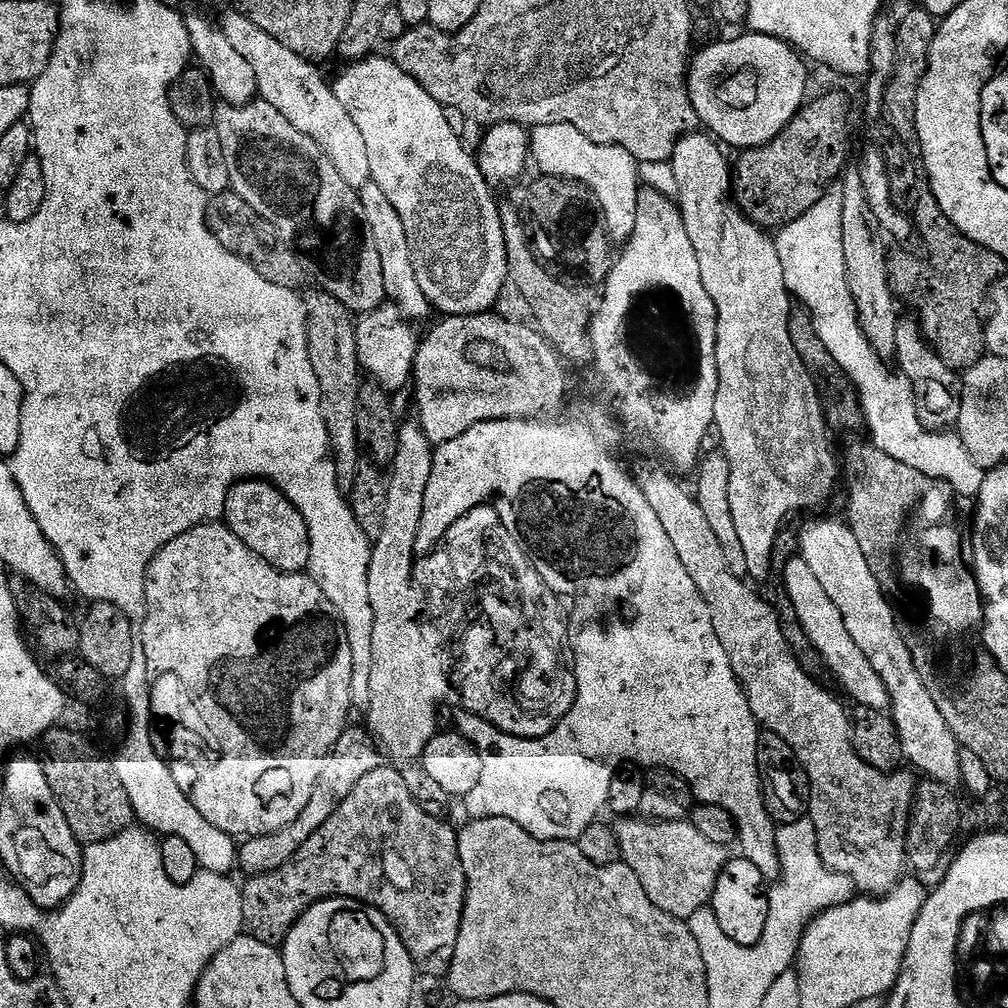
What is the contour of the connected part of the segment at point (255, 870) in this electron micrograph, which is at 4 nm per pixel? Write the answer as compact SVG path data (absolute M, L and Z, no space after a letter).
M349 726L340 735L338 742L332 748L332 753L322 762L322 774L318 774L318 782L314 782L314 794L310 794L310 802L306 806L306 810L302 810L302 814L298 818L294 818L294 822L282 826L282 830L277 832L249 836L239 845L238 868L239 871L245 872L245 877L270 874L270 870L278 870L278 866L286 866L286 862L290 862L294 858L294 854L298 854L298 850L302 850L302 846L306 846L306 841L313 834L318 834L318 830L322 830L322 826L326 826L326 822L330 822L330 814L334 814L334 810L338 810L338 806L342 806L342 802L350 794L350 790L354 790L354 786L358 782L362 782L362 778L366 778L366 774L370 774L370 770L378 770L382 767L382 760L380 760L382 753L376 741L363 727L360 728Z

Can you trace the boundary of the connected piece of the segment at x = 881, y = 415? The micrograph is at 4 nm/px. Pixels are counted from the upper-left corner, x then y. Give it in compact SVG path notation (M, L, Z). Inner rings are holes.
M843 183L831 184L828 193L818 201L802 218L790 222L775 233L774 239L778 258L782 258L782 274L786 278L789 293L803 307L808 309L814 326L818 330L818 338L822 338L826 350L834 354L834 362L842 366L842 370L852 380L856 393L860 395L860 404L864 408L864 419L871 443L878 446L878 450L886 450L890 458L898 458L898 462L906 462L910 470L918 470L932 480L945 480L952 487L957 497L969 496L975 498L980 495L985 469L979 468L970 458L970 450L962 442L962 438L952 430L946 432L929 432L922 426L916 409L916 399L909 386L907 378L902 374L888 376L889 365L880 359L872 349L866 334L860 325L860 319L854 306L854 298L850 298L850 286L846 282L846 257L842 254L842 194Z

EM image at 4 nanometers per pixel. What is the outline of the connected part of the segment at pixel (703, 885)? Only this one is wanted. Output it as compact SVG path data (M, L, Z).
M620 818L615 821L614 827L618 834L621 861L630 866L634 874L638 874L642 890L646 890L650 902L654 902L658 910L666 910L666 914L686 922L690 914L698 914L698 910L711 905L712 891L718 882L718 874L722 874L730 859L728 848L718 846L718 842L709 842L700 831L694 830L691 819L688 818L683 820Z

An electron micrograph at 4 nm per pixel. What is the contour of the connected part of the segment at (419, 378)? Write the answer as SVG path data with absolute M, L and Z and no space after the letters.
M495 311L479 312L473 316L444 316L441 324L436 324L428 332L428 337L419 341L416 349L416 365L412 367L412 380L416 384L416 416L419 428L433 446L439 446L466 434L476 424L491 420L535 420L540 412L552 412L564 400L568 392L568 376L564 373L565 361L556 355L552 345L540 335L535 327L527 328L516 320L507 320L504 316L496 316Z

